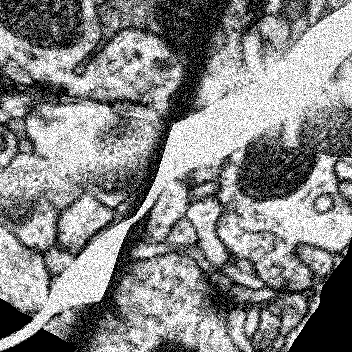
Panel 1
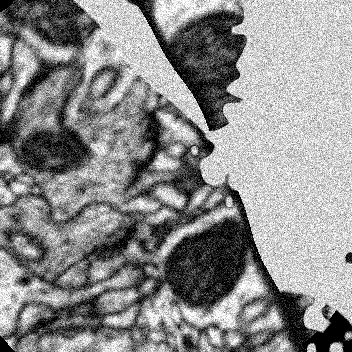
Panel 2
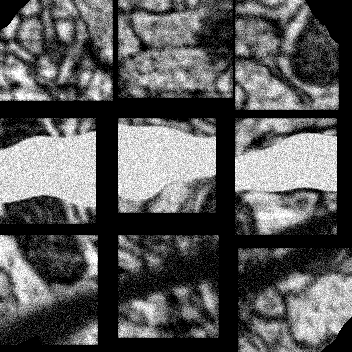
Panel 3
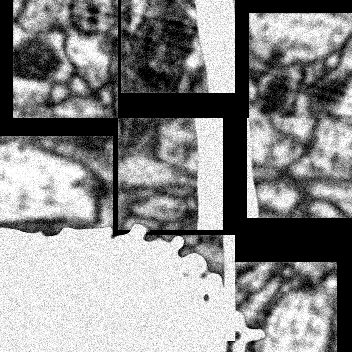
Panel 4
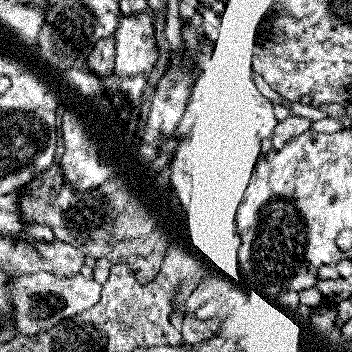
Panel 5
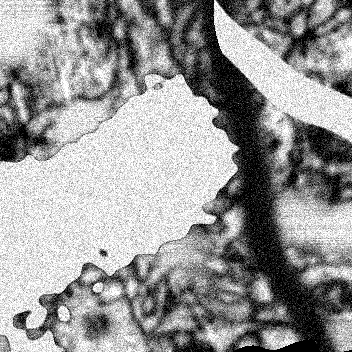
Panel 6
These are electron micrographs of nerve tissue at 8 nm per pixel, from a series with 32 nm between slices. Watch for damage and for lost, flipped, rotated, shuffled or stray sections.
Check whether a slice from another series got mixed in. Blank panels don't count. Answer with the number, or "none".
4

